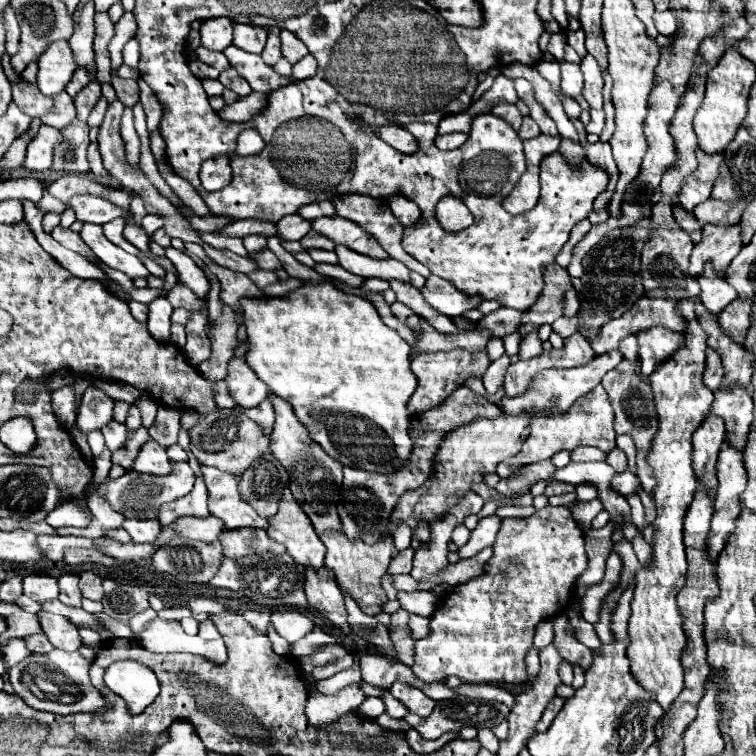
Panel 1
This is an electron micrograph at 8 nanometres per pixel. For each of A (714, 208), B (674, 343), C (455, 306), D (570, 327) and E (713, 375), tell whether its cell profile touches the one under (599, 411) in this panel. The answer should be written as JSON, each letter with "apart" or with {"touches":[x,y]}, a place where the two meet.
{"A":"apart","B":"apart","C":"apart","D":"apart","E":"apart"}

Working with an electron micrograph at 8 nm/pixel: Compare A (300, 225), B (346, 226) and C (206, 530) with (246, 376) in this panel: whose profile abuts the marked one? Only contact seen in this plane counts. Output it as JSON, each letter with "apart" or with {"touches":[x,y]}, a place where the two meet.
{"A":"apart","B":"apart","C":"apart"}

